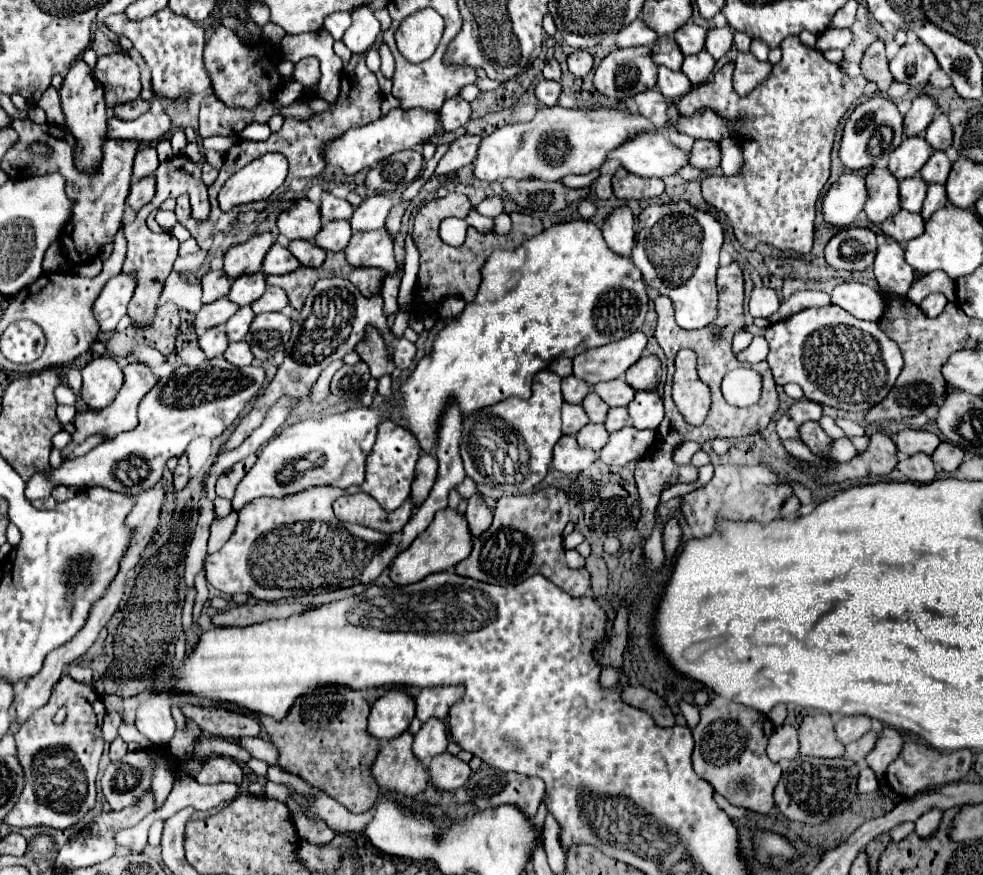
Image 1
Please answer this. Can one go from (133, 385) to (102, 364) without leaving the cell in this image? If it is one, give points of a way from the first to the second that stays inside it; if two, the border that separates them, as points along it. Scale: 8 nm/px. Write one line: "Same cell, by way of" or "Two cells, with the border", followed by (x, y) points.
Two cells, with the border (88, 409), (93, 411), (101, 410), (109, 406), (116, 399), (124, 383), (123, 369)

